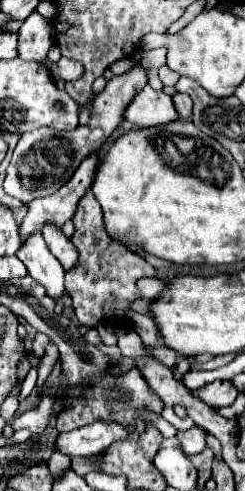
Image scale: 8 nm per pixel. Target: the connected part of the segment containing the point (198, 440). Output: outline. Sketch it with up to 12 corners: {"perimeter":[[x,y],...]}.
{"perimeter":[[198,426],[178,432],[182,450],[188,456],[206,448],[206,432]]}

